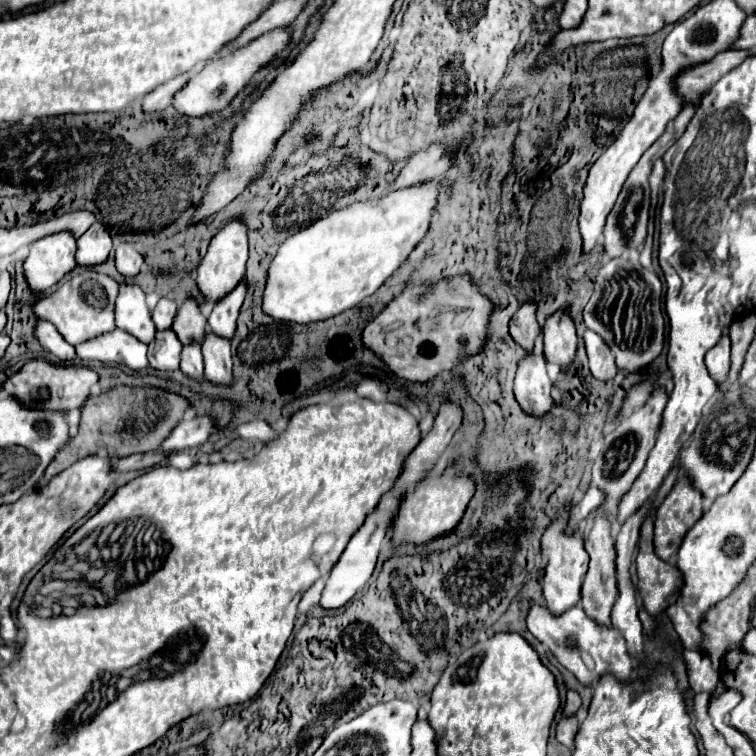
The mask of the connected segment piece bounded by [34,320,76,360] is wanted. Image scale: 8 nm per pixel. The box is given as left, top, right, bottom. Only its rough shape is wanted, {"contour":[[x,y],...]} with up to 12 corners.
{"contour":[[38,320],[34,336],[60,360],[76,358],[74,346],[54,324]]}

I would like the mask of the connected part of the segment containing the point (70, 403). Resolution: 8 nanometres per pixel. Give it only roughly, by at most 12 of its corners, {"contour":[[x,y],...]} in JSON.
{"contour":[[30,360],[4,388],[30,408],[82,406],[98,372]]}

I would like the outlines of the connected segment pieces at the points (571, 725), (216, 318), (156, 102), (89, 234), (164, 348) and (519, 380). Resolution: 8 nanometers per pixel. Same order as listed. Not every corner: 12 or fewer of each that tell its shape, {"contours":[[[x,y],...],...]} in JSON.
{"contours":[[[576,716],[560,718],[556,740],[572,750]],[[246,278],[208,316],[212,332],[232,338],[246,298]],[[185,73],[160,84],[144,96],[146,112],[172,104],[174,92],[188,81]],[[94,222],[78,238],[76,262],[102,264],[112,238],[102,222]],[[158,330],[148,348],[150,366],[176,370],[182,342]],[[528,354],[518,362],[514,394],[528,414],[552,406],[546,358]]]}

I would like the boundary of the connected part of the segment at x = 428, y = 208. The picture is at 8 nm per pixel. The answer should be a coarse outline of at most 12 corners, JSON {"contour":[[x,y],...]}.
{"contour":[[440,186],[352,202],[274,256],[264,312],[318,322],[372,296]]}

